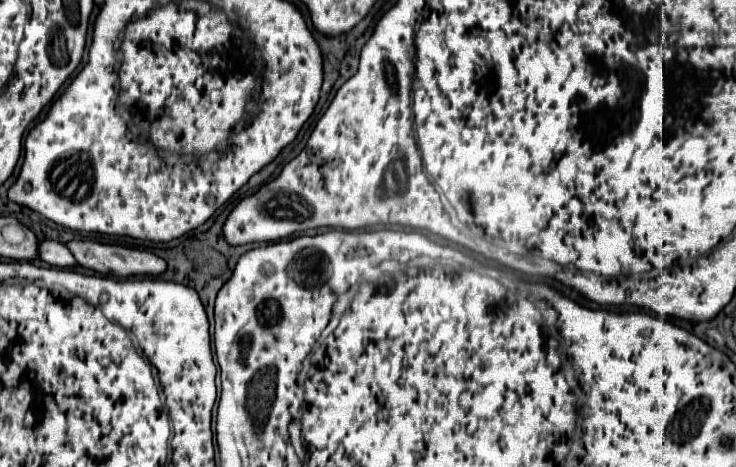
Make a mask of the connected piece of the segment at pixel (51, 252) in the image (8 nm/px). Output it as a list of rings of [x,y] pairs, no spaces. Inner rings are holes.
[[[51,239],[39,241],[37,243],[37,255],[39,255],[41,261],[45,261],[53,267],[73,267],[73,265],[77,265],[75,259],[71,257],[71,251],[59,241],[51,241]]]

